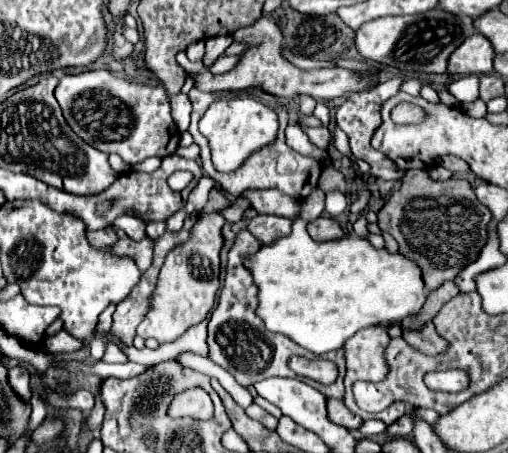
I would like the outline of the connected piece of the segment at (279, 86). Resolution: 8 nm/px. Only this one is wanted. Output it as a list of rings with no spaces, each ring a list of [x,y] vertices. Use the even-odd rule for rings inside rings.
[[[262,16],[254,24],[237,30],[233,35],[234,41],[248,44],[248,50],[241,55],[238,64],[229,72],[222,75],[210,74],[208,70],[202,74],[190,74],[186,76],[194,78],[194,86],[202,92],[236,92],[236,90],[248,90],[258,88],[262,92],[274,94],[278,98],[296,98],[302,94],[308,94],[312,98],[340,98],[354,92],[370,92],[378,86],[378,74],[376,72],[358,72],[348,68],[320,68],[320,70],[300,70],[288,60],[282,58],[282,32],[276,22]]]

